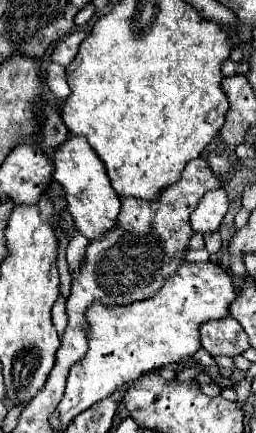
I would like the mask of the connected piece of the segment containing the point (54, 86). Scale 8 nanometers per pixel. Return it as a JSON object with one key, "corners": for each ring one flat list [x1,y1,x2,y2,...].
{"corners":[[50,63,48,71,46,71,46,83,48,83,50,91,60,99,66,99,70,95,70,85,68,85,68,77,66,77,64,67]]}

